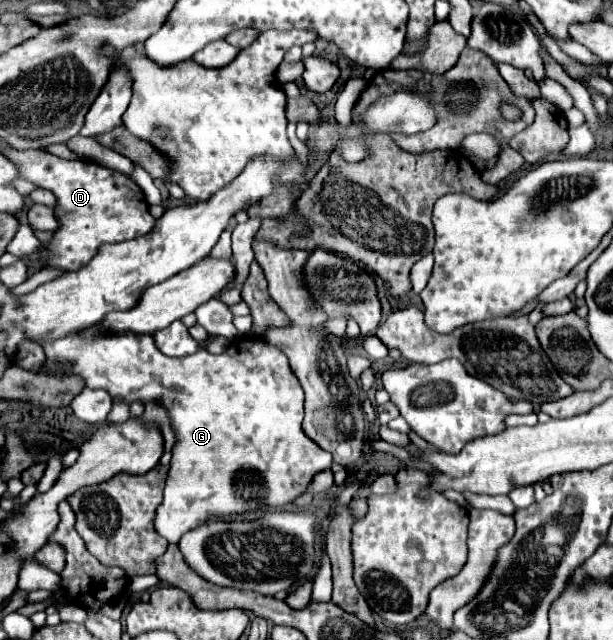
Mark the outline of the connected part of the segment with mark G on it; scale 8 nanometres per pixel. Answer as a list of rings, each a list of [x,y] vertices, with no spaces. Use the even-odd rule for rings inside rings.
[[[99,324],[91,328],[71,332],[65,338],[43,344],[47,362],[69,364],[67,370],[83,376],[85,387],[107,388],[115,402],[135,402],[135,400],[161,400],[173,420],[173,430],[177,434],[177,446],[173,448],[173,460],[167,476],[165,498],[155,512],[155,532],[163,536],[169,544],[177,544],[185,532],[203,524],[203,520],[221,518],[235,512],[245,512],[249,508],[271,504],[285,506],[293,502],[301,492],[309,488],[311,478],[331,466],[331,454],[323,452],[311,438],[301,432],[303,422],[303,388],[297,376],[289,368],[287,356],[275,346],[255,344],[252,338],[240,340],[229,346],[223,354],[211,354],[199,350],[187,358],[169,358],[161,354],[153,342],[151,334],[109,334],[103,336]],[[241,472],[255,474],[255,486],[237,486],[237,476]]]

